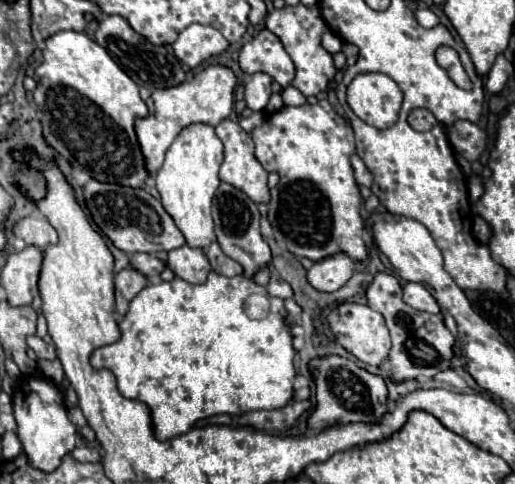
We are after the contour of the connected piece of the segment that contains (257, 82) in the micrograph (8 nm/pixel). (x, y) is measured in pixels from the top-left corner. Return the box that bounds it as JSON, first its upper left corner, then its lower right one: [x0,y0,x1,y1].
[245,72,271,110]

